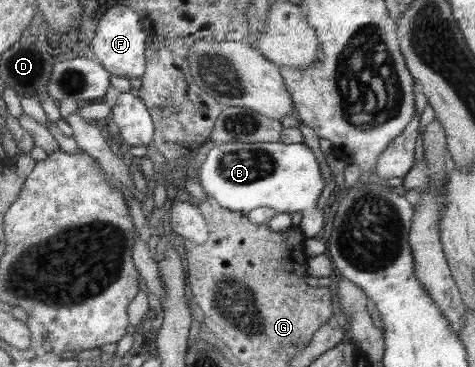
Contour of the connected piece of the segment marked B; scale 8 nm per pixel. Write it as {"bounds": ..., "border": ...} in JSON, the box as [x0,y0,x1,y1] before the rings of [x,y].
{"bounds":[196,140,323,238],"border":[[[279,140],[270,143],[215,142],[212,145],[201,168],[196,172],[196,178],[203,192],[213,197],[221,207],[242,214],[260,207],[271,208],[277,213],[299,212],[302,217],[297,227],[305,234],[305,238],[313,238],[321,230],[323,216],[321,209],[317,209],[317,198],[323,190],[323,177],[317,160],[305,144],[283,143]]]}

